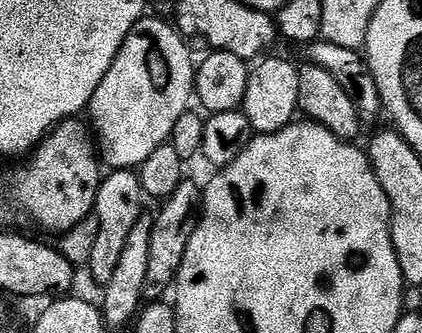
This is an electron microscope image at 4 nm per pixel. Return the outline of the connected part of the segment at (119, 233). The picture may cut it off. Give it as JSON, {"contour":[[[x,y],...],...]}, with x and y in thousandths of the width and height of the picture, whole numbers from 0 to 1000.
{"contour":[[[265,508],[239,535],[223,637],[227,709],[220,712],[218,745],[209,754],[209,802],[218,811],[220,844],[232,856],[249,856],[261,832],[270,832],[270,808],[280,808],[289,745],[299,736],[299,712],[308,712],[318,676],[344,643],[341,610],[346,613],[346,589],[320,511]]]}

